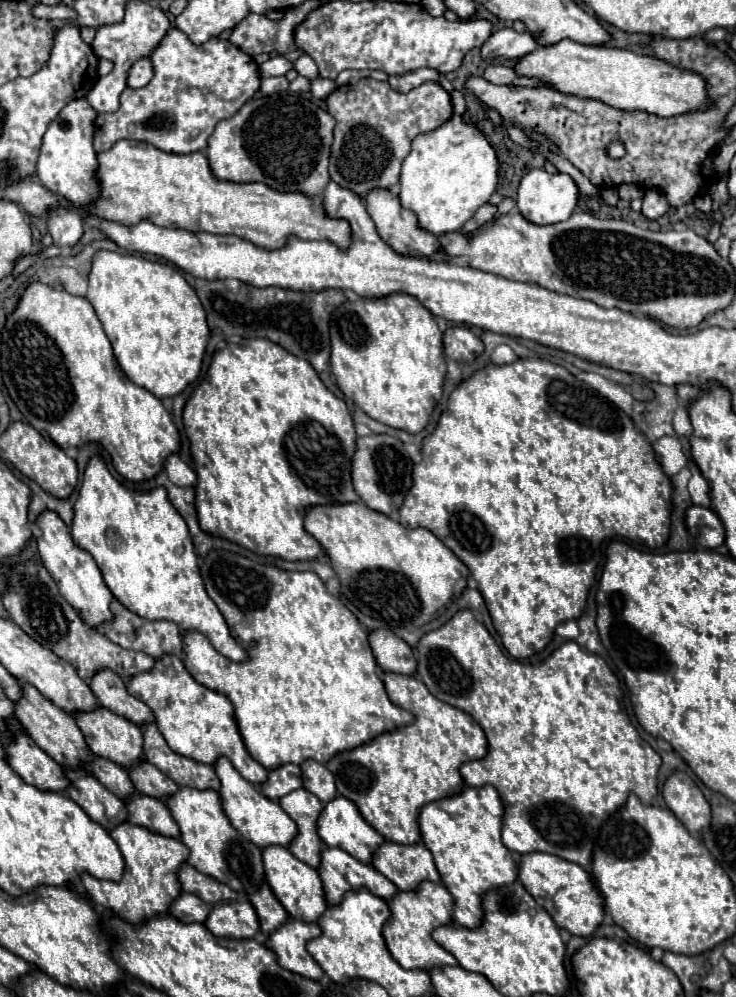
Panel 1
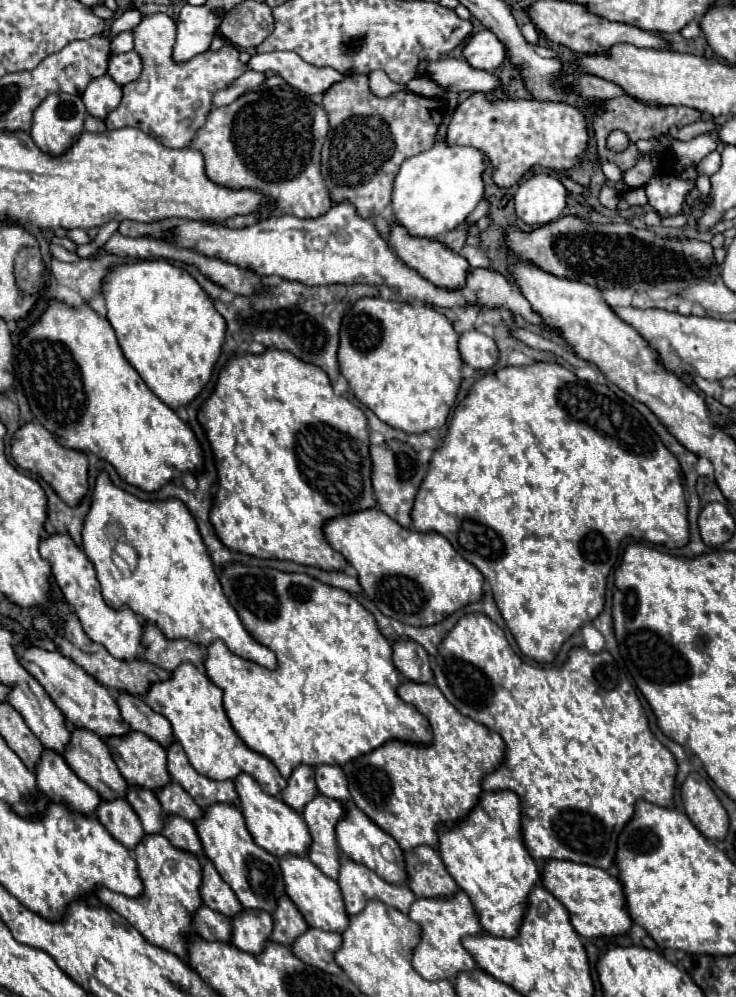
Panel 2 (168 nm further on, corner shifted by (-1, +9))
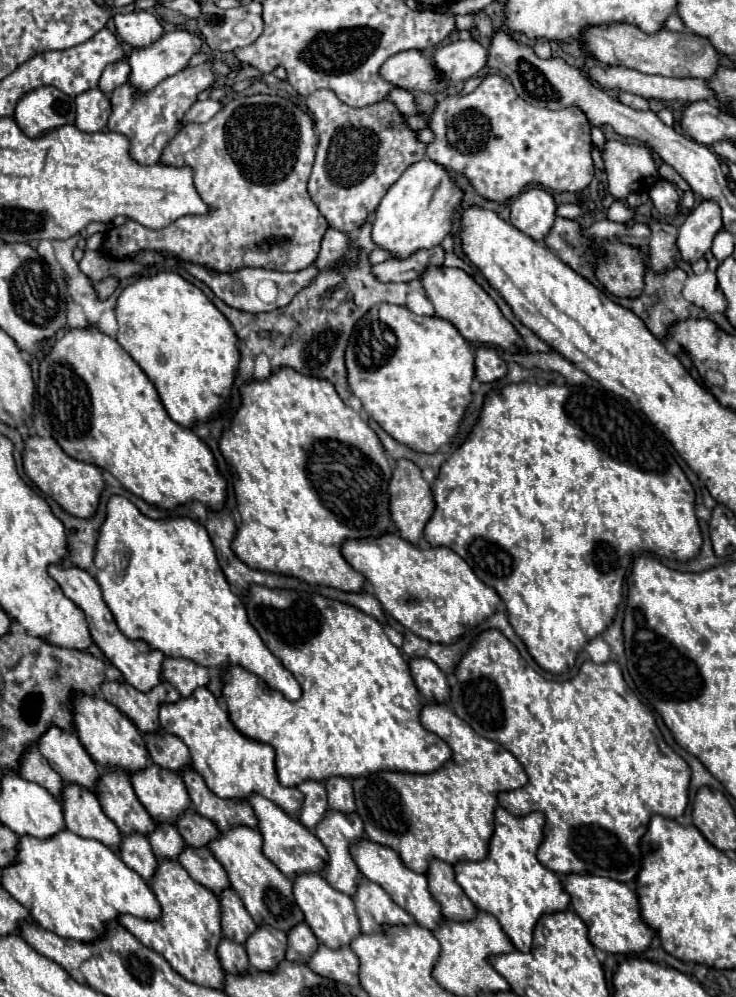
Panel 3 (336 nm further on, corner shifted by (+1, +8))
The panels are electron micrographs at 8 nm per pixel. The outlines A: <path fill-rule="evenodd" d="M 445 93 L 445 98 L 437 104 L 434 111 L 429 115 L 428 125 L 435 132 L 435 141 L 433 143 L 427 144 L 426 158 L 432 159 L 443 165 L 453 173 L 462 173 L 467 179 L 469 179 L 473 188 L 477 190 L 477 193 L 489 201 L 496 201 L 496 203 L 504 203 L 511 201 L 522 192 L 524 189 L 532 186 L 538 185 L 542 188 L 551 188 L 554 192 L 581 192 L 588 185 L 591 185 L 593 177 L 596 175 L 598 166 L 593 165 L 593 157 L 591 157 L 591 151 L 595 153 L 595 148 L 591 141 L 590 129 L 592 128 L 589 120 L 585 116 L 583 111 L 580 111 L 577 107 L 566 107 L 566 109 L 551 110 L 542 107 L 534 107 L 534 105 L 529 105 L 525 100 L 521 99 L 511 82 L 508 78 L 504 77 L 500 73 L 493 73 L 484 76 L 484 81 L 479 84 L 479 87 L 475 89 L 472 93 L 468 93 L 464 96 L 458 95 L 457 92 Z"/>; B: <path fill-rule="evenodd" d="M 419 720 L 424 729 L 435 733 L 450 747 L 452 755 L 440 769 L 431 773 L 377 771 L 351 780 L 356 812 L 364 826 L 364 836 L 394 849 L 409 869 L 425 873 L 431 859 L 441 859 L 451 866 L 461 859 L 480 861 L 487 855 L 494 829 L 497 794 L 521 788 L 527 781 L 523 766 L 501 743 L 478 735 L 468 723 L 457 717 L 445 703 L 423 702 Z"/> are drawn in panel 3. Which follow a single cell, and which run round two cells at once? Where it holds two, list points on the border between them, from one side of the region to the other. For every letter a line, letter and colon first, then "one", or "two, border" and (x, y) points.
A: one
B: one

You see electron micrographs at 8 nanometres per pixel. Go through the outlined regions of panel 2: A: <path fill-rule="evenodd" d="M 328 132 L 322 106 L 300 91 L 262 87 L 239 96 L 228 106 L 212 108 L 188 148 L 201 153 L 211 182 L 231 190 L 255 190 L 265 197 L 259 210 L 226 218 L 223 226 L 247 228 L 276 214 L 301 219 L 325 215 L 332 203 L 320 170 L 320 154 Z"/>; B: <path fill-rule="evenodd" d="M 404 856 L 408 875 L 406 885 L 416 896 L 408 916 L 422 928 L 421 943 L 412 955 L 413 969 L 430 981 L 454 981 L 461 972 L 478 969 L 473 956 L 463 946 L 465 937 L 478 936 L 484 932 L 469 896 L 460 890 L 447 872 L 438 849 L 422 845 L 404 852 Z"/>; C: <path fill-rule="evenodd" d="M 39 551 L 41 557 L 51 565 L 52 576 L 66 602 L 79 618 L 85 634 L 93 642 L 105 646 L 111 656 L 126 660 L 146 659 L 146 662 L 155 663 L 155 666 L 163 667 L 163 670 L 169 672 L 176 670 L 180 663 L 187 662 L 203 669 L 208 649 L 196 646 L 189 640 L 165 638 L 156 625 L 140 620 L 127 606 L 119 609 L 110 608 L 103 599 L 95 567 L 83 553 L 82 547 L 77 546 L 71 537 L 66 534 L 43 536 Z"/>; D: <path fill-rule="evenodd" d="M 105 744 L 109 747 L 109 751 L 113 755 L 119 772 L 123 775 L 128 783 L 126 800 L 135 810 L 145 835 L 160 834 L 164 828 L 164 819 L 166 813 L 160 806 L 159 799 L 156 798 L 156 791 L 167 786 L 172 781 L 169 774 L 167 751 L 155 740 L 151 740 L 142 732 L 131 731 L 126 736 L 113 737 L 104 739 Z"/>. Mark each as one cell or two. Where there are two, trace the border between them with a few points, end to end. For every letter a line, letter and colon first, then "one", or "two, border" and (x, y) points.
A: one
B: two, border (459, 891), (450, 897), (419, 897), (416, 899)
C: two, border (142, 621), (144, 629), (141, 642), (144, 646), (144, 658)
D: two, border (128, 785), (150, 789), (155, 793)

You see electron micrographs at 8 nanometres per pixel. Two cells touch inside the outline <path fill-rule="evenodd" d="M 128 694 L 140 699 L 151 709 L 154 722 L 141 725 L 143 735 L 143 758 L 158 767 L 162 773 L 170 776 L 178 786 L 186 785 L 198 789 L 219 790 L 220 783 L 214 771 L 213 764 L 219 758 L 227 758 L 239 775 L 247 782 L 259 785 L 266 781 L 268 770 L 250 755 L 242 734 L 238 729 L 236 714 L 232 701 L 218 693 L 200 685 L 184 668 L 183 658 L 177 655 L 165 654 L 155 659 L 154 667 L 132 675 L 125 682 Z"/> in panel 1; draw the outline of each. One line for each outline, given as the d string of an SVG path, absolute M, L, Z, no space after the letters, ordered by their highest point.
M165 654L155 659L154 667L132 675L125 682L128 694L140 699L151 709L154 722L168 747L195 762L213 766L219 758L227 758L247 782L259 785L266 781L268 770L250 755L238 729L232 701L200 685L184 668L183 658Z
M155 722L141 725L143 735L143 758L170 776L178 786L219 790L220 783L213 766L195 762L170 750L162 732Z

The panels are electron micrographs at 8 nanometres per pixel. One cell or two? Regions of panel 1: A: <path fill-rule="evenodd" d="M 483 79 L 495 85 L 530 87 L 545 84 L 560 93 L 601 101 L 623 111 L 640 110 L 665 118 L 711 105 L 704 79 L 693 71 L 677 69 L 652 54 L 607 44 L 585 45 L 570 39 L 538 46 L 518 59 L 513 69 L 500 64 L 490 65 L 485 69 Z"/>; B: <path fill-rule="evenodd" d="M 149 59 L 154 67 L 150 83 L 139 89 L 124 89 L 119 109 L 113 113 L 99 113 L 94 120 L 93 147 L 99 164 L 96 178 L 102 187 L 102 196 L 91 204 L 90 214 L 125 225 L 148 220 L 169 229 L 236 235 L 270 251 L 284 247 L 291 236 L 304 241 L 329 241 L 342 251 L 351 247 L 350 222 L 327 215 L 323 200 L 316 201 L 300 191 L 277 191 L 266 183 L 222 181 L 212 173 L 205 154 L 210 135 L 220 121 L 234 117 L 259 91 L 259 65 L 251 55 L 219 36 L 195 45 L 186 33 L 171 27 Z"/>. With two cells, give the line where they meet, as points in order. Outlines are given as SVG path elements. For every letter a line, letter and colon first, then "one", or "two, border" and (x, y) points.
A: two, border (513, 69), (521, 76), (536, 78), (541, 83)
B: two, border (97, 152), (106, 150), (121, 138), (149, 142), (165, 152), (204, 152)

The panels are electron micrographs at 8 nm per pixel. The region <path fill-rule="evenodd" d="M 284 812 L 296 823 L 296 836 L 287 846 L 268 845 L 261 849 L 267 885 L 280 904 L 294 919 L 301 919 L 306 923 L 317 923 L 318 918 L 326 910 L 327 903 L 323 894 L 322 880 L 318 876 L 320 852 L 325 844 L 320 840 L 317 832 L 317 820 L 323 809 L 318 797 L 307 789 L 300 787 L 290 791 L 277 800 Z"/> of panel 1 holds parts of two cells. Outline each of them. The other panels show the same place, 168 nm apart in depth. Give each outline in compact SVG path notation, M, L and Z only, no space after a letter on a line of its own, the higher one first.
M303 787L290 791L277 801L297 827L296 836L287 845L288 849L303 863L318 868L320 852L325 847L317 832L322 801Z
M268 845L261 849L267 885L280 904L294 919L301 919L306 923L317 923L318 918L326 910L327 903L323 894L322 880L318 876L317 868L310 867L292 855L287 846Z

